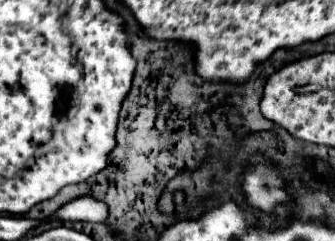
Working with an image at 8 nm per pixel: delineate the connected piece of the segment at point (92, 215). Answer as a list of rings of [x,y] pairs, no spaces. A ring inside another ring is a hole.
[[[92,197],[76,199],[76,221],[104,223],[106,217],[108,217],[108,207],[102,201],[96,201]]]

